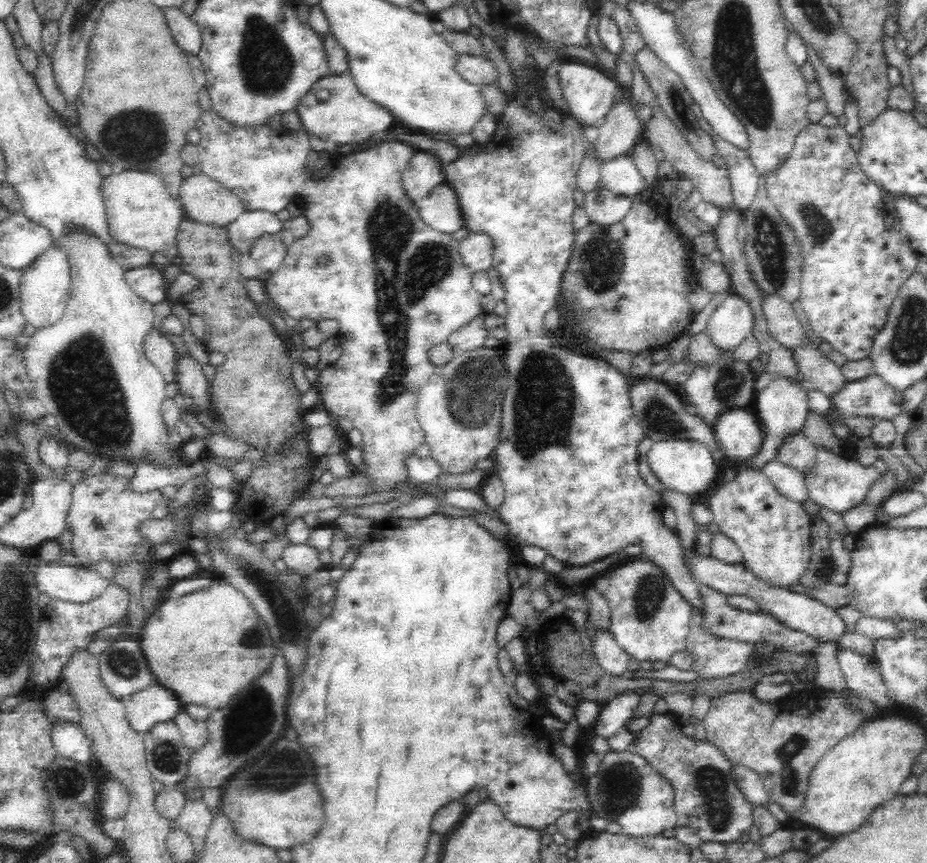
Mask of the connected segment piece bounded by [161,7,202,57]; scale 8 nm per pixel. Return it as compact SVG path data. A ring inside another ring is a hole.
M164 7L161 11L179 48L187 55L198 57L202 48L202 39L200 29L191 19L191 13L178 7Z

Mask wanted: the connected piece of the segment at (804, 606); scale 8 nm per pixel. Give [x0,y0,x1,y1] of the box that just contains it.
[684,553,848,642]

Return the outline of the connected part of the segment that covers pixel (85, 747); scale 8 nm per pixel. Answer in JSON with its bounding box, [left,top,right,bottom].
[51,722,94,765]

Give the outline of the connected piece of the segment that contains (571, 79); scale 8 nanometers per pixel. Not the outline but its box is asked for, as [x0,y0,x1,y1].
[559,59,621,127]

